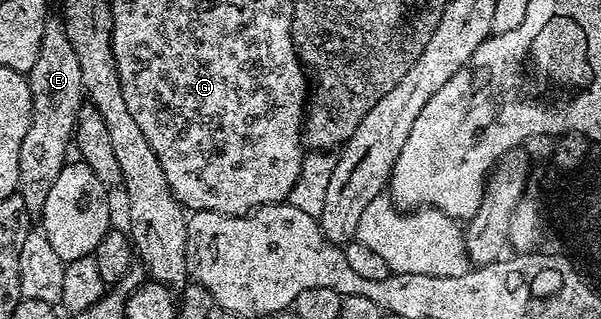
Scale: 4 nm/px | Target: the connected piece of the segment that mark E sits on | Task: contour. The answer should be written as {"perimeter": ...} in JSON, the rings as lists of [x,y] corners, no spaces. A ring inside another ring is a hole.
{"perimeter":[[[49,21],[42,32],[42,48],[34,68],[27,74],[32,115],[30,128],[26,128],[26,137],[22,139],[22,148],[18,152],[17,191],[26,204],[29,215],[43,215],[46,196],[58,180],[58,172],[69,161],[70,147],[74,142],[76,121],[81,106],[85,105],[86,95],[82,84],[82,68],[78,65],[78,56],[74,56],[74,46],[66,36],[59,21]]]}

